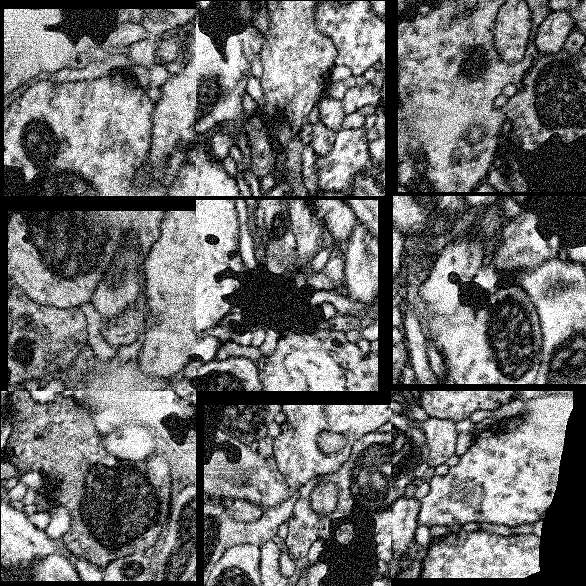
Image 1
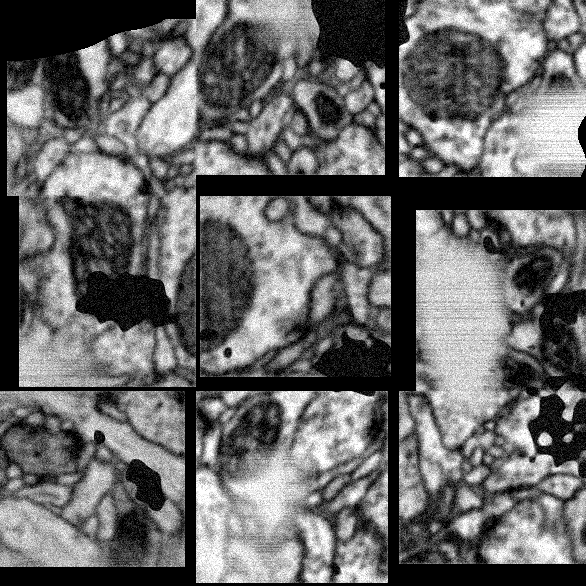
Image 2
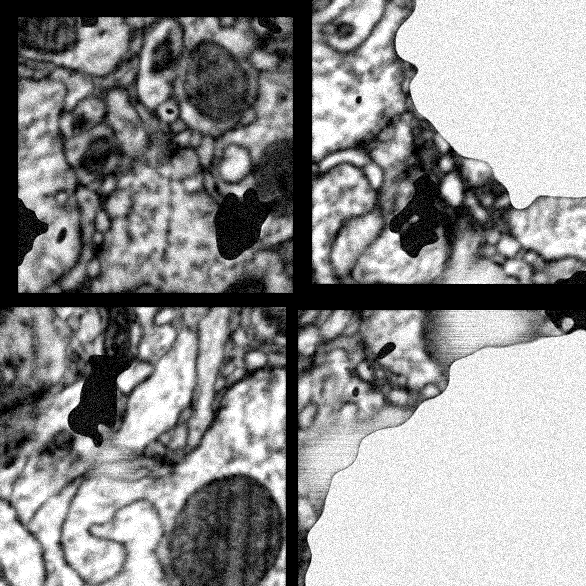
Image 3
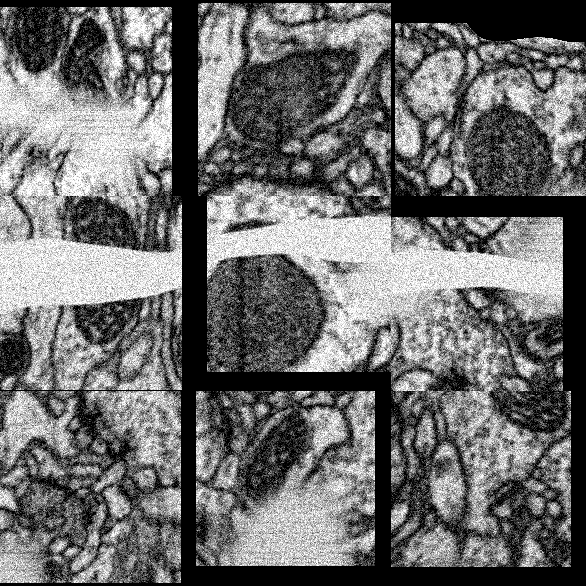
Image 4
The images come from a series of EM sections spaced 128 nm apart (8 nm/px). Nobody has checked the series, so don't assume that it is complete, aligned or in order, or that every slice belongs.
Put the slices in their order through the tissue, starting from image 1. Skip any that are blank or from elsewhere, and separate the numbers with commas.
1, 2, 4, 3

